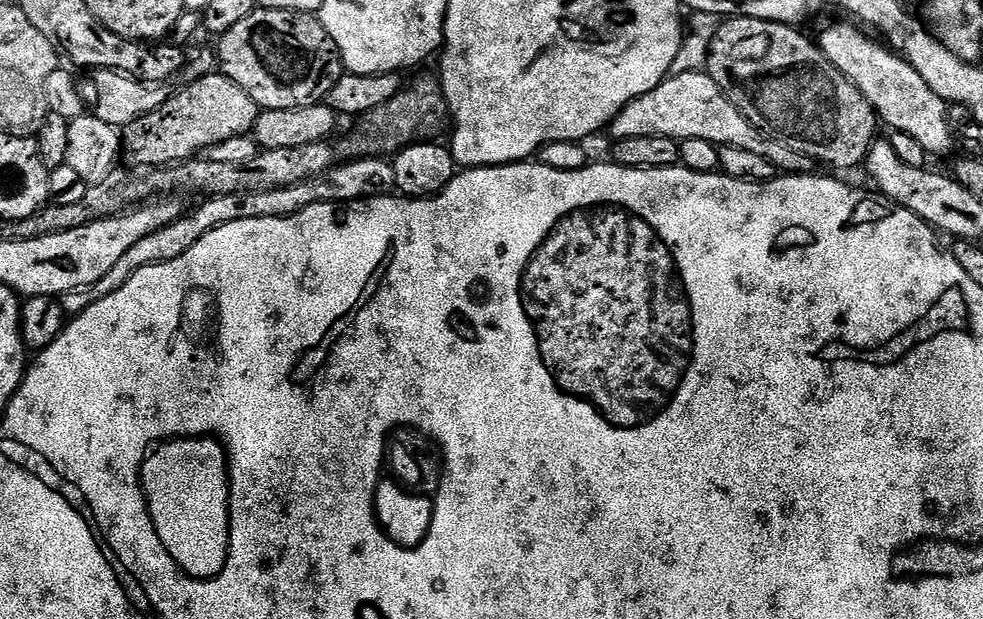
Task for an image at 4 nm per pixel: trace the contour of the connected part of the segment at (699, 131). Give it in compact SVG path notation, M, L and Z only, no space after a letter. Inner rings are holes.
M704 70L669 75L657 88L650 90L650 94L634 98L634 102L630 102L613 118L610 132L613 132L616 140L643 136L665 136L677 142L690 138L706 138L706 142L717 146L738 146L742 150L751 150L753 154L766 158L766 162L774 162L776 169L784 174L808 174L814 168L814 161L810 157L790 150L790 146L782 146L782 142L755 128L724 97L724 91Z

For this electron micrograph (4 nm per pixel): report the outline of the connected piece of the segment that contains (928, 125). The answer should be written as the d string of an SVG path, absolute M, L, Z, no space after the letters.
M832 24L818 36L818 47L824 51L826 58L830 58L832 65L850 83L862 90L877 117L883 123L885 120L892 132L910 134L910 138L922 142L924 149L933 157L950 151L954 129L948 121L949 105L938 98L938 94L934 94L934 90L930 90L926 82L922 82L922 74L918 74L918 70L914 70L914 66L910 66L903 55L884 46L879 48L867 36L867 31L852 24Z

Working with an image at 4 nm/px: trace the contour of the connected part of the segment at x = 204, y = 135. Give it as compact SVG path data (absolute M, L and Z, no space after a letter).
M200 74L195 77L193 84L185 86L181 92L173 91L169 95L167 102L158 106L150 114L130 122L127 128L122 132L122 156L129 165L132 166L171 166L179 164L182 160L191 160L207 153L210 146L226 142L226 138L235 136L249 135L255 129L256 120L260 116L262 109L230 78L222 74L208 76L209 74Z

